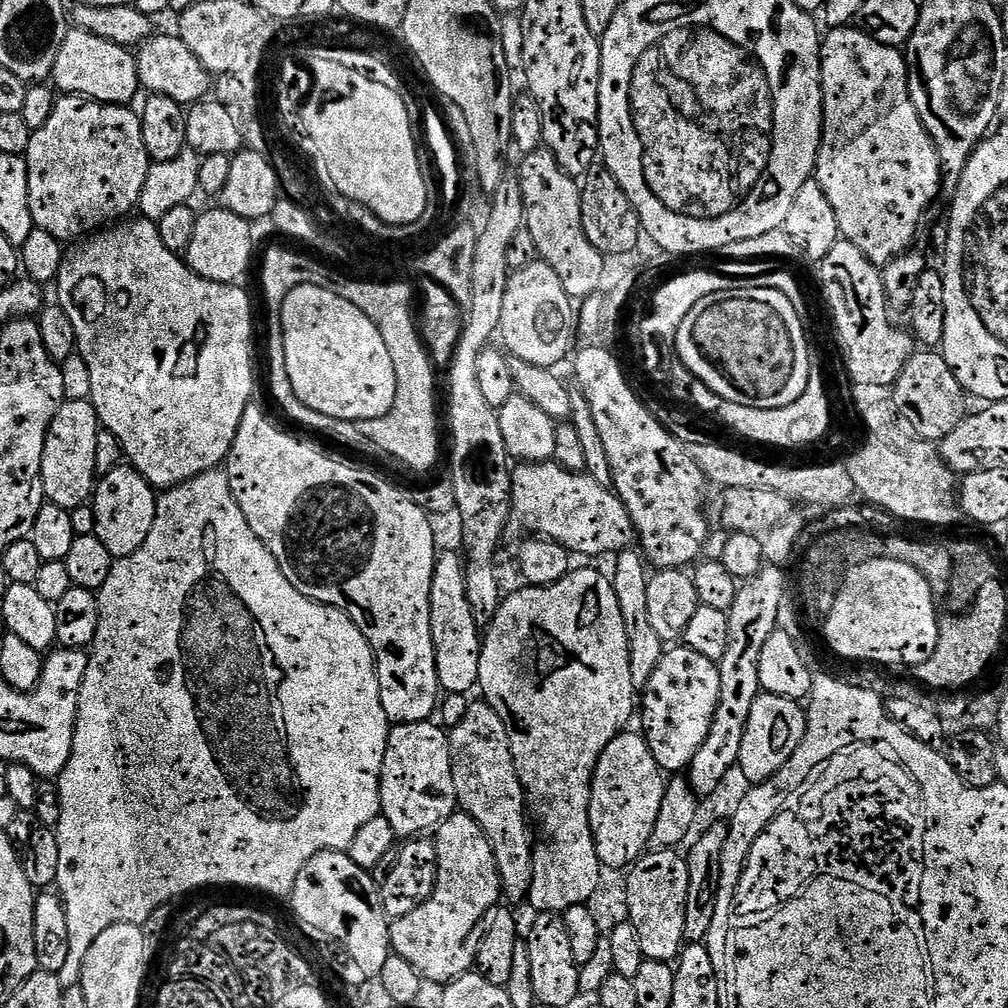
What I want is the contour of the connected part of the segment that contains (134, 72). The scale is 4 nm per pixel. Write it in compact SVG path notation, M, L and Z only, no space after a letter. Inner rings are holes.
M73 27L66 42L62 42L62 50L58 54L51 79L56 80L55 87L61 93L86 96L100 104L128 106L133 103L131 100L135 98L136 91L141 91L142 88L137 61L137 57L129 49Z

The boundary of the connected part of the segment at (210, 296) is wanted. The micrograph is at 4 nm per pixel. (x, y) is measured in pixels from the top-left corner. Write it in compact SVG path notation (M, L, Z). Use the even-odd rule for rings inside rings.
M129 219L127 222L105 227L89 235L73 256L71 253L70 268L76 271L76 281L72 284L72 300L76 303L76 308L71 309L71 314L78 353L90 368L90 399L96 407L103 431L109 432L119 441L127 463L137 468L151 482L153 488L167 490L176 488L187 480L193 480L198 474L219 469L227 461L234 446L242 414L248 409L248 405L253 403L252 391L256 388L256 368L252 365L252 300L236 284L219 284L192 271L181 257L176 256L166 246L157 221L139 219Z

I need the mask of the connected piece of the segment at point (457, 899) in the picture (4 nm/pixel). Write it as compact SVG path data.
M461 810L457 811L438 825L434 835L436 835L434 843L437 848L438 872L433 894L410 914L393 919L390 931L392 952L410 962L425 981L433 980L437 986L443 986L449 980L456 980L473 971L476 955L480 949L480 936L476 934L472 936L472 931L476 927L477 931L485 923L489 913L501 903L502 885L493 845L488 840L487 833L472 816Z

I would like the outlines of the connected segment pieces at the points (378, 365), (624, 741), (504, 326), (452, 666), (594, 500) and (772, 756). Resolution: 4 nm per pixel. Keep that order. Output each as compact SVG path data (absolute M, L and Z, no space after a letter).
M299 284L288 292L281 310L285 332L286 367L294 394L310 410L339 420L373 420L390 414L395 404L398 378L394 370L394 358L386 346L386 338L380 328L354 302L318 284Z
M632 731L621 732L612 739L610 746L606 746L592 779L592 798L588 813L598 858L605 869L631 869L645 855L652 842L654 822L658 822L658 810L662 810L665 773L654 758L648 741L639 731Z
M543 262L535 263L517 272L515 269L509 275L498 336L504 339L503 347L515 359L555 369L556 364L567 358L568 351L570 356L572 343L578 340L578 308L572 297L566 294L562 278L554 274L552 267Z
M441 551L436 558L430 592L430 626L434 634L434 654L441 689L445 693L475 689L480 682L482 629L475 624L467 597L465 561L452 552Z
M524 462L513 471L512 506L515 515L524 519L525 526L532 531L530 533L561 544L572 554L617 554L627 549L634 540L630 514L612 488L602 486L593 476L571 472L555 462Z
M761 691L746 722L746 734L742 738L739 762L742 773L746 774L752 786L766 782L772 775L778 774L778 770L782 770L786 762L790 762L794 750L798 750L806 734L807 725L808 718L801 701Z

